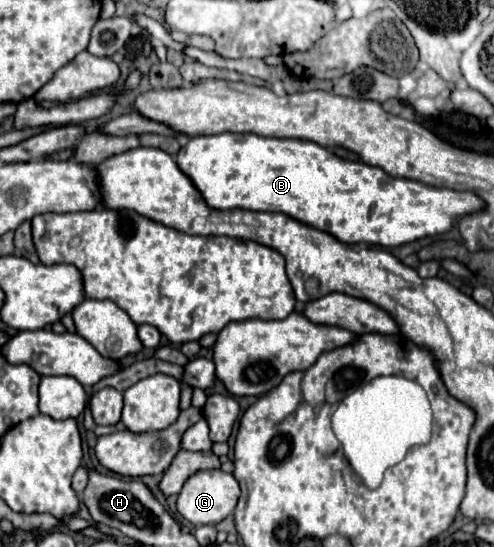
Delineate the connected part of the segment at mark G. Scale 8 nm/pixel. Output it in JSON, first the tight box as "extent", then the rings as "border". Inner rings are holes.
{"extent":[176,469,240,525],"border":[[[210,469],[210,471],[198,471],[194,473],[182,487],[176,507],[182,513],[184,519],[188,519],[190,523],[198,525],[216,525],[222,519],[226,519],[228,515],[232,515],[236,503],[240,497],[240,487],[234,479],[232,473],[224,473],[222,469]]]}

